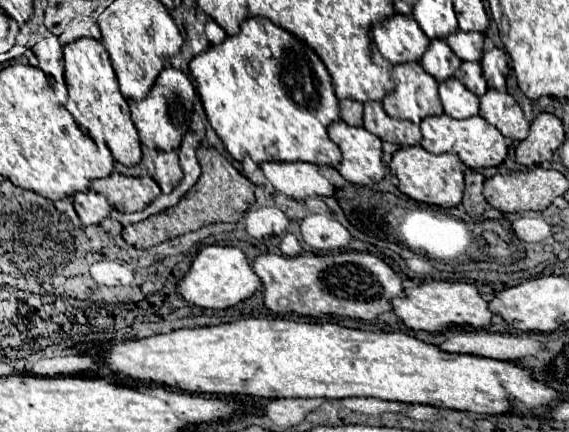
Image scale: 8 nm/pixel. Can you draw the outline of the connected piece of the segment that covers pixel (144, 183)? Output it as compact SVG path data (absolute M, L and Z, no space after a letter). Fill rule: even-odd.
M112 172L102 180L92 180L90 188L106 196L110 206L120 212L140 212L160 194L158 184L150 176L128 178L118 172Z

